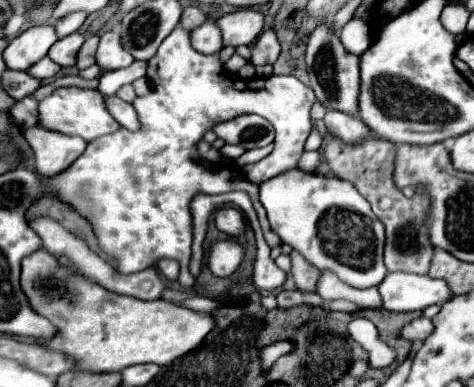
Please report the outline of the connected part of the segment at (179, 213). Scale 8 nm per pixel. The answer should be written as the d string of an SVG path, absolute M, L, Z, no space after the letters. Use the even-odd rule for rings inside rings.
M176 27L168 39L160 45L160 51L148 61L148 73L146 77L152 81L152 93L146 97L138 97L132 105L138 111L142 129L132 133L128 129L120 129L112 135L104 135L100 139L94 139L88 143L86 151L68 167L68 171L56 175L56 191L66 203L72 203L76 211L86 217L96 231L98 243L104 253L112 255L117 262L117 270L123 274L131 274L156 263L162 257L176 259L180 263L179 283L184 289L192 289L194 277L188 271L190 263L190 243L192 243L192 215L190 215L190 201L198 193L228 193L228 191L246 191L250 199L254 201L254 207L258 211L258 219L262 221L262 231L266 237L266 243L270 247L280 245L280 237L272 231L266 211L259 199L260 183L298 167L298 159L304 153L304 143L310 135L312 121L310 121L310 107L314 105L316 97L314 91L304 85L296 77L288 75L272 75L272 77L258 77L250 81L238 81L238 85L244 85L248 89L238 89L230 79L226 69L220 63L220 55L202 55L194 51L188 39L188 31L182 27ZM242 113L256 113L264 119L268 119L276 131L274 137L274 149L264 157L262 161L256 161L252 165L242 167L242 177L238 169L220 167L214 163L202 163L202 157L196 151L196 143L202 139L206 131L210 131L218 121L230 121L232 117L238 117Z

